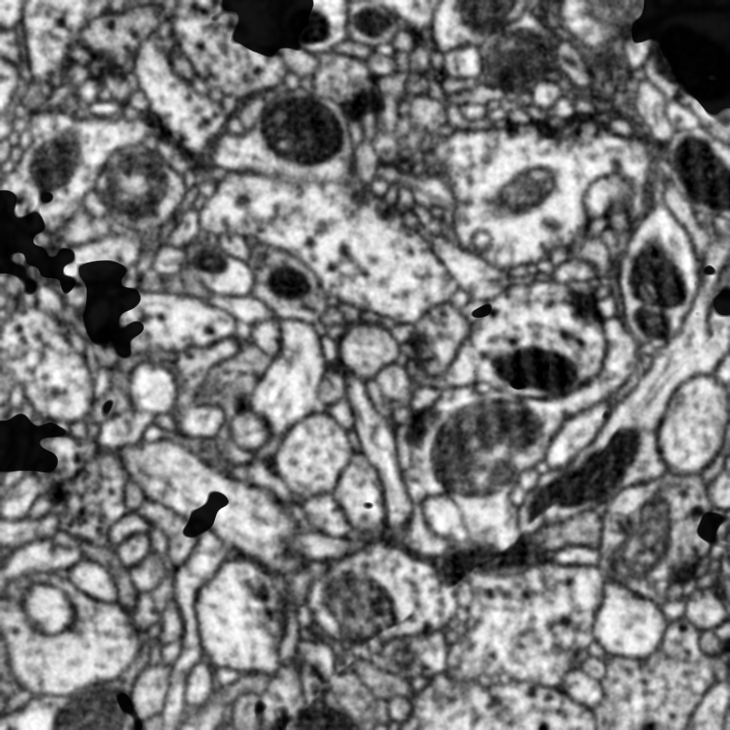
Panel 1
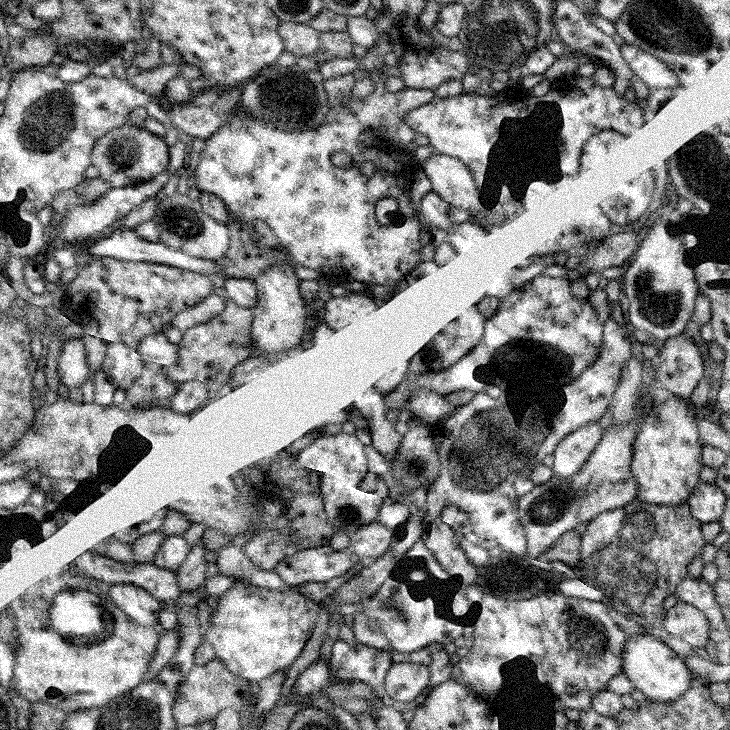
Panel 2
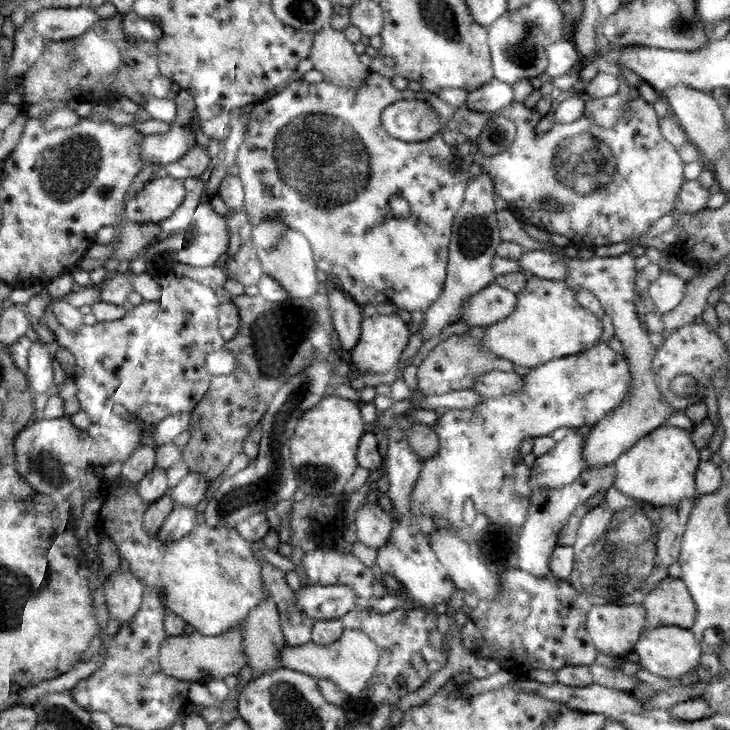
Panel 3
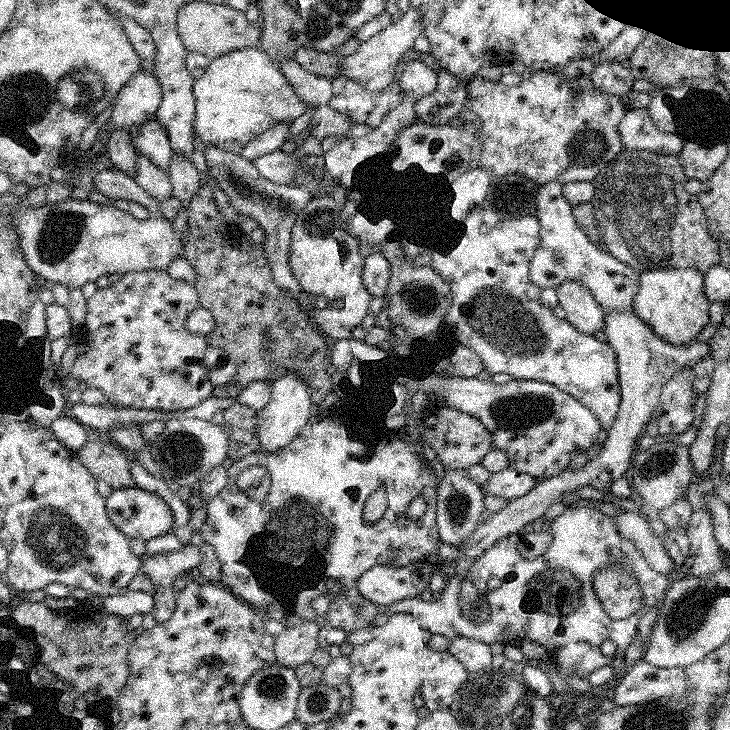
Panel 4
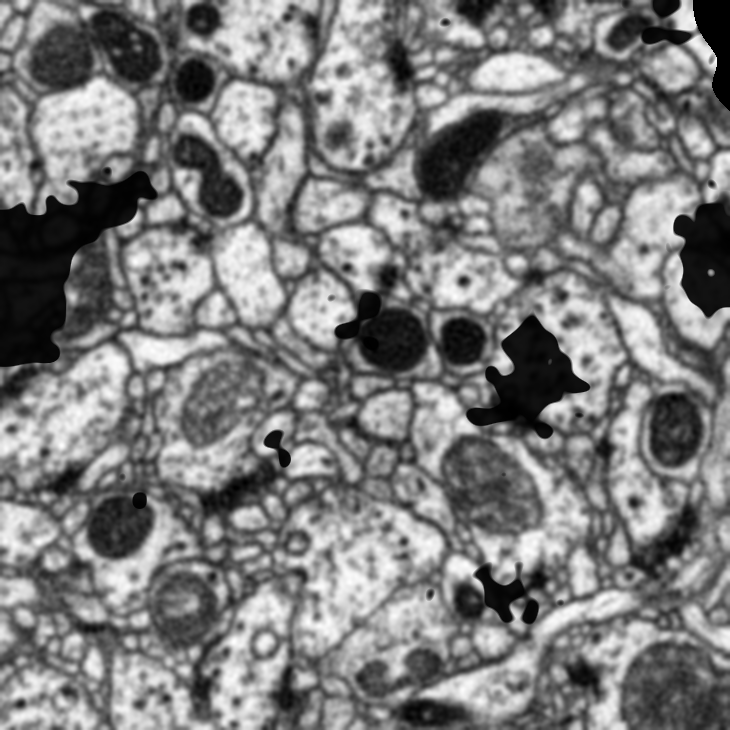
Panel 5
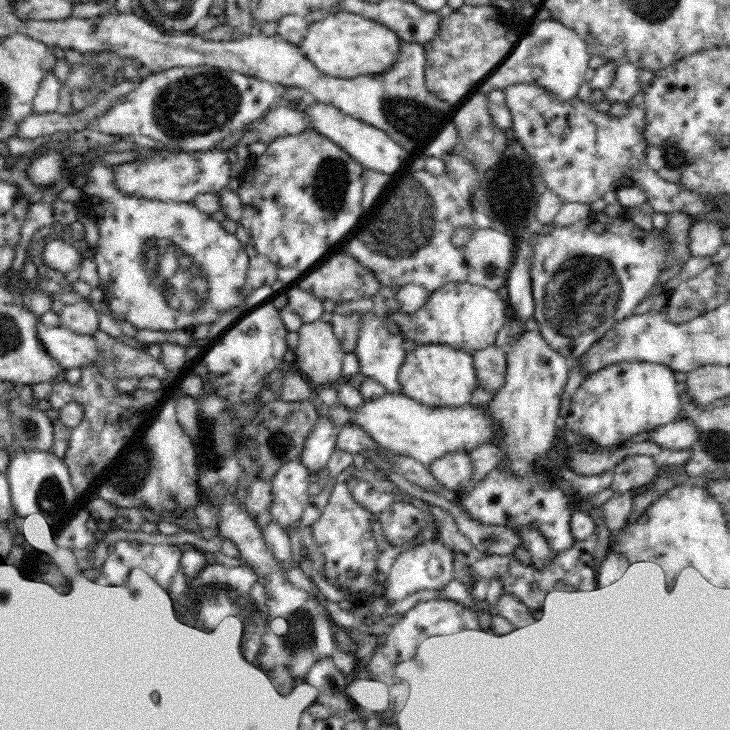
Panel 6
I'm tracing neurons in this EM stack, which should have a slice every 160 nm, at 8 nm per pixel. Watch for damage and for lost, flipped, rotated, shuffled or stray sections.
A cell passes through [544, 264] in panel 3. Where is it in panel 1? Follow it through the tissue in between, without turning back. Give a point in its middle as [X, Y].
[471, 273]

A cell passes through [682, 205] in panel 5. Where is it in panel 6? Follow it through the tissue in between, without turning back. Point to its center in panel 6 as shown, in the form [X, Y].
[400, 101]

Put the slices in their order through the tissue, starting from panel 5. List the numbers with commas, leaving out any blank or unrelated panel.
5, 6, 1, 2, 4, 3

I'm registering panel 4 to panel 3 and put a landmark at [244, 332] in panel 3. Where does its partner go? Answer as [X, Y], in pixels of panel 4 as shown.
[234, 356]

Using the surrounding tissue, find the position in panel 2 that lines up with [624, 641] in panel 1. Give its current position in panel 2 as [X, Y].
[638, 674]

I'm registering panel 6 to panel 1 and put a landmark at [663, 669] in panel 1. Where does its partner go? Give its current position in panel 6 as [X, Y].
[593, 4]

